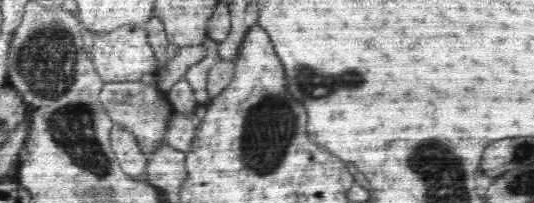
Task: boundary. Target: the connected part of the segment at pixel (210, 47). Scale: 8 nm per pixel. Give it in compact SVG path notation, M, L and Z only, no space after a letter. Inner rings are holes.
M207 36L204 38L202 45L205 49L205 56L195 66L191 66L183 78L191 85L195 100L199 104L207 104L210 101L207 92L208 75L213 66L221 61L222 58L217 53L219 42Z

